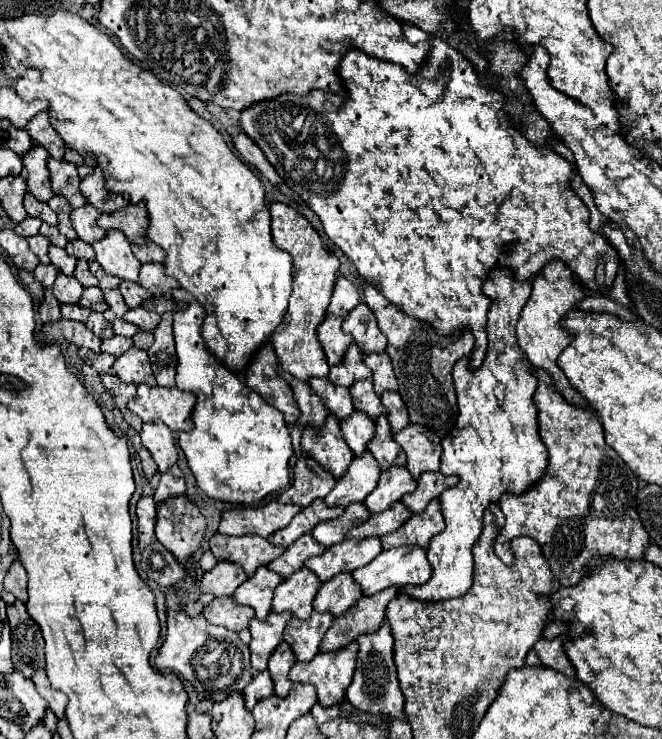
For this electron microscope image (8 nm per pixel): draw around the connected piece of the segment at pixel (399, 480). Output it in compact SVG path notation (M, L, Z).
M404 466L386 468L386 472L382 472L380 476L378 486L374 488L374 492L366 496L364 504L368 506L372 514L376 514L376 512L386 510L390 504L400 500L404 494L414 492L414 488L416 488L416 482Z

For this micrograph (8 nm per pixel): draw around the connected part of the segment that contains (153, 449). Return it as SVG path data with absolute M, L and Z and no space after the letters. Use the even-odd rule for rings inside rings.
M160 420L144 424L140 430L140 440L158 464L158 472L166 472L172 464L176 464L178 452L174 446L172 432L170 428L166 428L166 424L162 424Z

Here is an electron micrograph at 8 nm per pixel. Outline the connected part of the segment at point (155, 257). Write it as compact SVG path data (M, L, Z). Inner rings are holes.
M146 242L146 244L134 244L132 246L132 252L134 252L134 256L140 260L140 262L162 262L164 260L164 250L162 248L158 248L158 246L154 246L152 242Z

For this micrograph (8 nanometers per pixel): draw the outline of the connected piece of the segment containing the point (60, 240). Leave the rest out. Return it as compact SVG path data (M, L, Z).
M42 222L40 234L42 234L42 236L46 236L46 238L48 238L54 246L58 246L58 248L66 248L66 244L68 244L66 236L62 236L62 234L58 232L58 228L56 228L56 226L50 226L50 224L46 224L46 222Z

